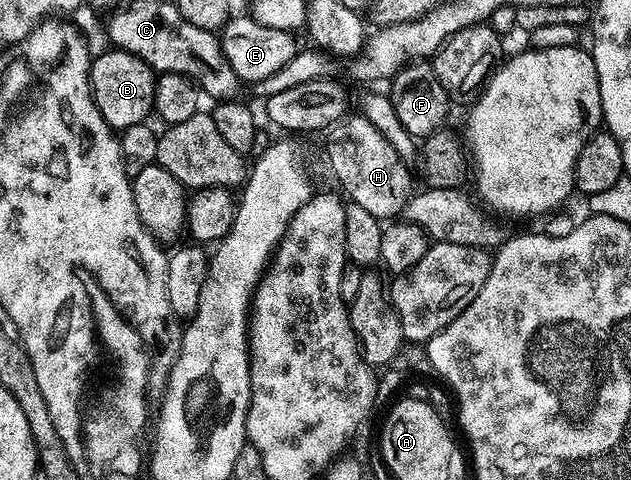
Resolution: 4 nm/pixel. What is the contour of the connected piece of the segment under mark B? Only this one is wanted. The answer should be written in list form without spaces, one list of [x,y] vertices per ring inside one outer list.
[[[108,50],[102,56],[94,55],[89,66],[89,85],[93,91],[95,106],[99,106],[99,114],[114,130],[127,126],[144,124],[154,111],[153,99],[157,76],[147,62],[143,62],[135,54],[120,50]]]

